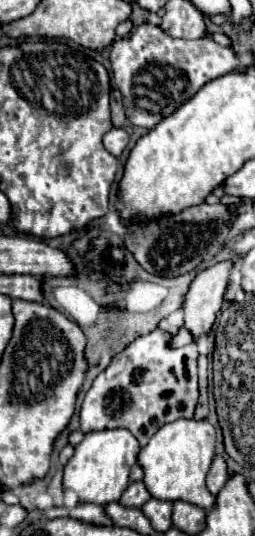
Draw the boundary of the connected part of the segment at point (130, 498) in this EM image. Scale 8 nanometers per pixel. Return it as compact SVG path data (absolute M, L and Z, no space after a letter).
M132 482L126 492L122 494L120 498L120 504L122 506L128 506L128 508L140 508L144 506L144 502L148 502L148 498L152 498L144 486L144 482Z

